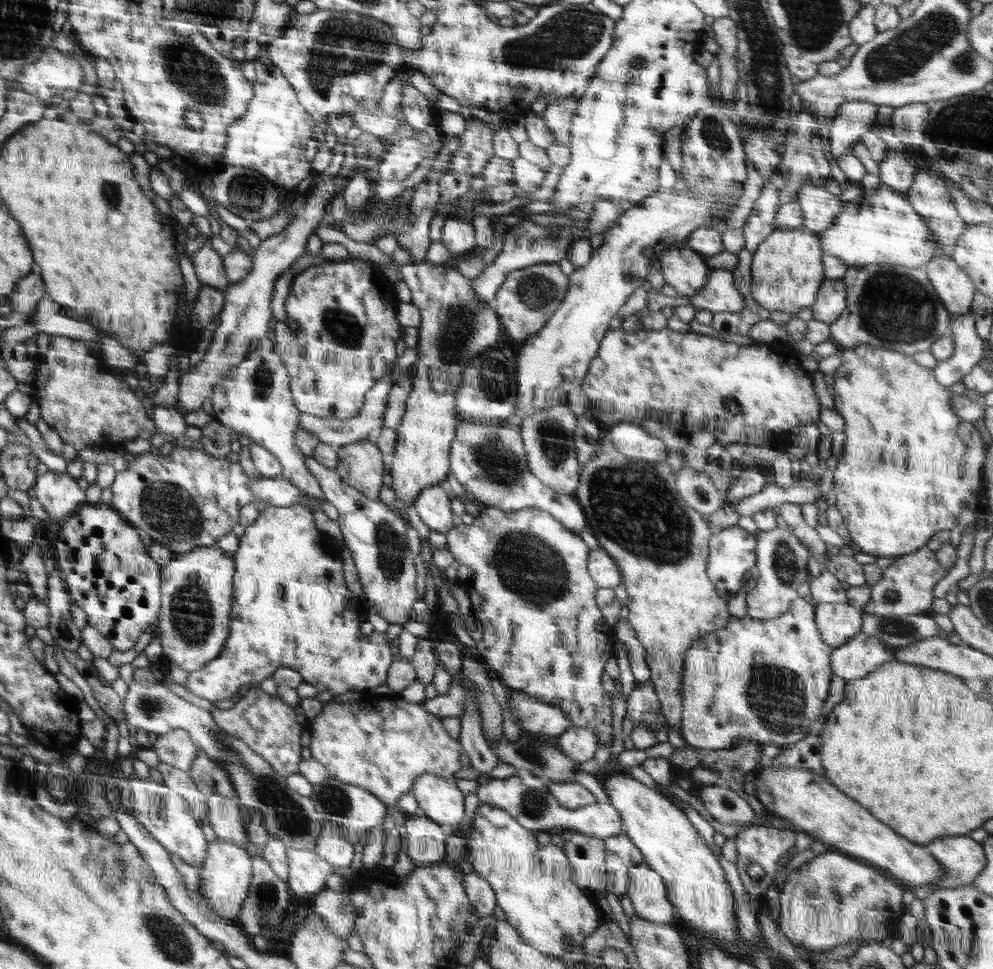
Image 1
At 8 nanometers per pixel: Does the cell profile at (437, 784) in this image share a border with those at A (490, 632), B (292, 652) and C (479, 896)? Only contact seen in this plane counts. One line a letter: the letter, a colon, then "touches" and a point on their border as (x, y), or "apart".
A: apart
B: apart
C: apart

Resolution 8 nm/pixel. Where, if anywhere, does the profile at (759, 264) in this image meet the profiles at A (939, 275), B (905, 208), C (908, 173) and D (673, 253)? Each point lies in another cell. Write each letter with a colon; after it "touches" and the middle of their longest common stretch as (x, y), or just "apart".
A: apart
B: touches (819, 243)
C: apart
D: apart

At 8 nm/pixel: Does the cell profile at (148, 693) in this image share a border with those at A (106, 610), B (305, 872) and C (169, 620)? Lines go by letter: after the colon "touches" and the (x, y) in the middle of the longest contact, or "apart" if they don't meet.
A: apart
B: touches (300, 848)
C: apart

